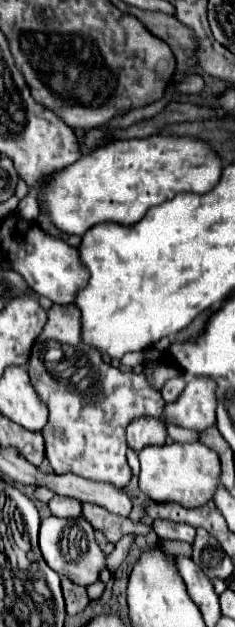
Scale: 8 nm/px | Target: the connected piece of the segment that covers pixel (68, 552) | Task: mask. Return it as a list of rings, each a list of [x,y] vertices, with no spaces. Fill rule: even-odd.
[[[49,516],[41,520],[39,530],[39,546],[45,562],[51,570],[55,570],[61,578],[69,578],[71,582],[79,586],[89,586],[99,580],[99,574],[103,568],[107,568],[107,556],[103,554],[99,542],[95,540],[93,526],[83,518],[57,518]]]

